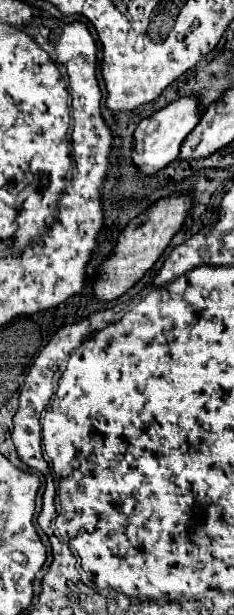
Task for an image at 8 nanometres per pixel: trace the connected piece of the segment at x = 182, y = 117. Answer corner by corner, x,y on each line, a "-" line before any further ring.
181,97
171,105
159,109
157,113
153,113
151,117
143,119
133,133
133,155
131,155
131,161
139,171
139,175
151,177
157,171
165,169
169,163
173,163
179,155
183,139
187,137
187,133
191,133
191,129
199,123
199,119
201,119
199,101
195,97

